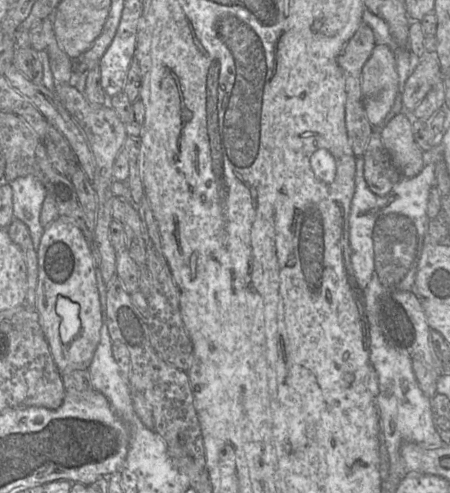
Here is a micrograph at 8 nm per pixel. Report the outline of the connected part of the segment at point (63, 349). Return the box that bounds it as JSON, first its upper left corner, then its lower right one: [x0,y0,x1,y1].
[36,217,103,372]

